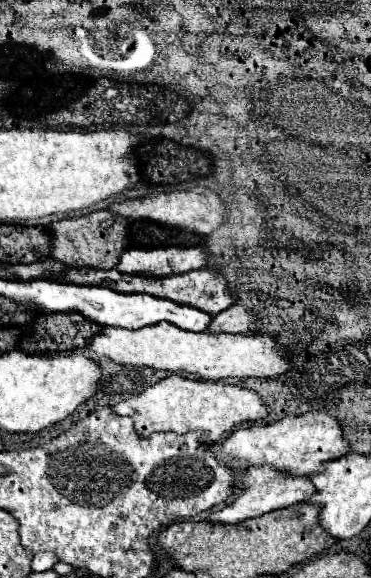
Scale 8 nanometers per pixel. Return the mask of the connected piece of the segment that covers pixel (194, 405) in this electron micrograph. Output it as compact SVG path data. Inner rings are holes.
M170 375L158 381L154 387L148 387L144 393L118 403L114 407L114 413L132 417L134 427L142 437L148 437L154 431L188 433L202 429L206 431L206 443L220 443L240 423L264 419L270 413L270 409L262 403L256 391L220 381L200 381L200 379L186 379L182 375Z

